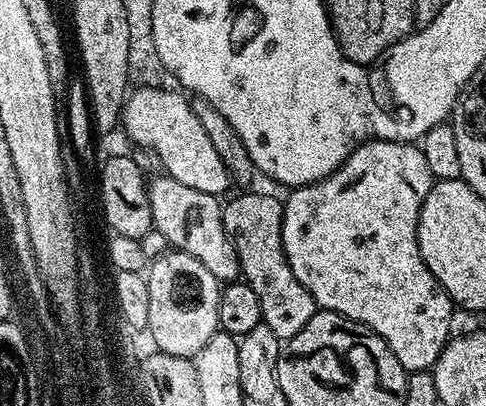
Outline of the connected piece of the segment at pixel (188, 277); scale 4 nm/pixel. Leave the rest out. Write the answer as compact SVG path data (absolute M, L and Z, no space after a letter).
M166 249L165 253L152 259L147 267L147 281L149 283L149 324L147 334L153 337L158 351L169 353L171 356L193 358L211 340L211 336L218 333L219 300L221 299L222 283L217 281L195 256L187 256L187 252Z

